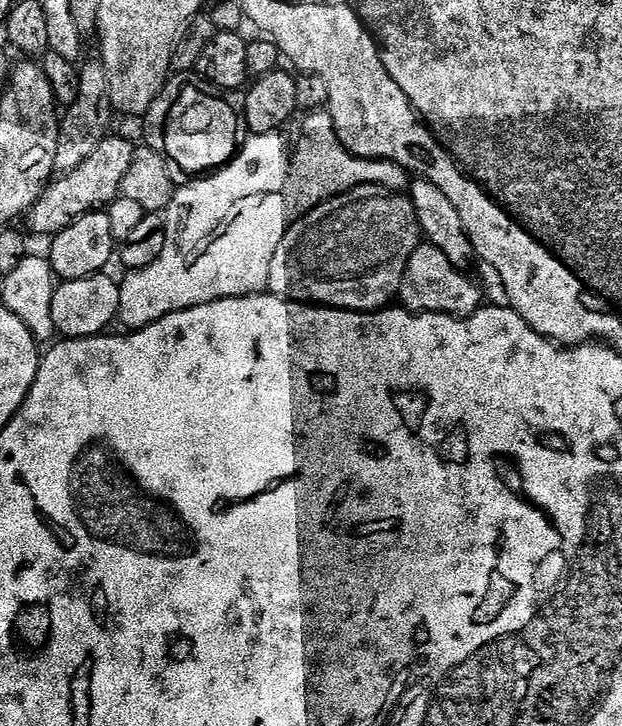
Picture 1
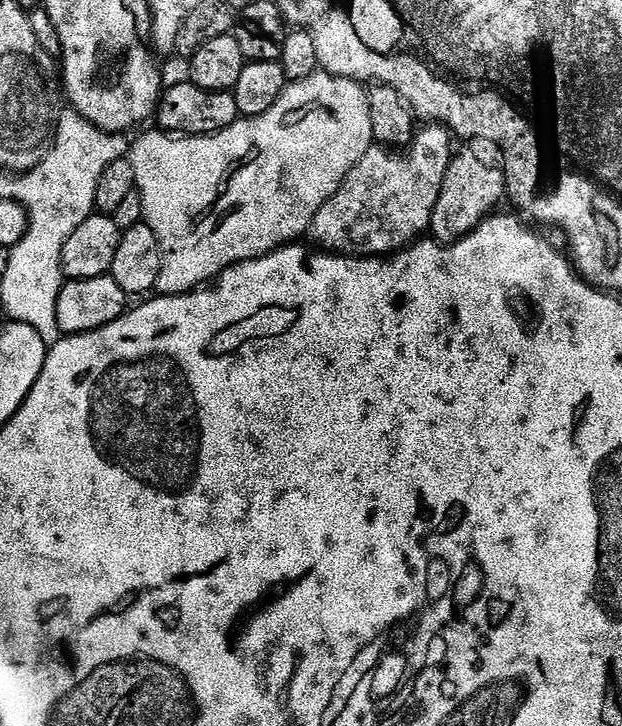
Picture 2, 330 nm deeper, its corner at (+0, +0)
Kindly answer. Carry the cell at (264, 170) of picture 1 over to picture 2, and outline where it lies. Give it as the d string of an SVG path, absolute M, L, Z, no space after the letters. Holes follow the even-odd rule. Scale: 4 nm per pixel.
M317 70L305 80L291 81L285 87L283 94L261 116L250 116L235 120L229 128L221 132L211 132L209 136L180 136L173 138L163 131L144 132L137 140L130 144L130 159L134 178L136 179L135 191L140 193L140 201L144 207L143 223L154 230L154 234L160 243L160 257L162 266L158 274L158 282L155 291L162 296L180 296L183 292L197 291L201 286L215 281L230 266L247 260L257 260L259 256L265 256L275 252L277 248L283 248L301 239L300 235L307 233L312 227L318 210L333 194L340 189L344 181L348 179L350 170L374 147L374 139L371 126L371 102L365 85L355 78L347 80L344 76L331 76L328 72Z

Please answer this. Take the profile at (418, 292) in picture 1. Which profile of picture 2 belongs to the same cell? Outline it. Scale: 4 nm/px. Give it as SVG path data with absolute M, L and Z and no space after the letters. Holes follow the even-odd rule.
M472 152L453 155L442 182L442 194L438 194L438 206L434 206L431 235L442 244L453 244L463 236L469 236L483 220L497 211L496 203L506 196L506 181L499 167L483 164Z

